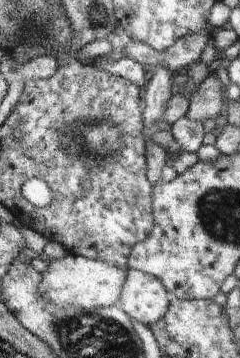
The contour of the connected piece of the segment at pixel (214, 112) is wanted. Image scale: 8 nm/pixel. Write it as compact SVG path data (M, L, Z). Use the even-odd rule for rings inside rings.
M208 76L189 97L189 110L186 116L191 120L216 119L223 112L223 84L216 77Z

